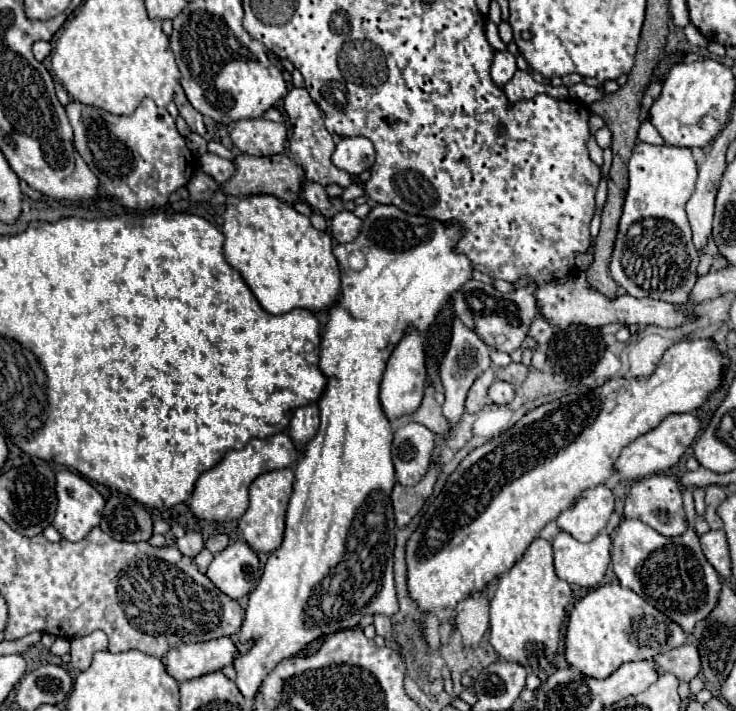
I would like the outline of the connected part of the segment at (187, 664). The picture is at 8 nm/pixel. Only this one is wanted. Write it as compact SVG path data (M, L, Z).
M221 637L205 643L183 643L163 657L167 673L175 681L189 681L233 663L237 653L245 653L251 643L237 643L237 637Z

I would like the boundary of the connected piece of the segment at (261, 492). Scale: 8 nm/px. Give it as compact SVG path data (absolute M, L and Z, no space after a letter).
M277 469L259 475L251 487L249 487L249 509L245 515L239 519L239 529L243 533L243 539L255 549L263 553L275 551L281 541L283 541L283 531L285 531L285 513L287 513L287 503L289 503L289 493L293 491L293 479L295 473L289 469Z

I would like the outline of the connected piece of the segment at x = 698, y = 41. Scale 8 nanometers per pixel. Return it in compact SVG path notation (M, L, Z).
M689 23L689 25L685 27L685 37L687 37L687 41L689 41L691 45L699 45L699 47L705 47L705 45L707 45L707 39L699 33L699 29L697 29L693 23Z

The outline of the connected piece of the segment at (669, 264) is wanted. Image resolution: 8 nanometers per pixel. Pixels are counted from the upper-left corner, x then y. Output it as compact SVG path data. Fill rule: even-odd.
M637 143L629 159L629 187L619 221L619 233L611 257L611 275L631 297L651 297L667 303L687 303L689 291L693 289L697 275L699 253L691 243L691 227L685 213L685 203L695 191L697 165L691 149L671 145L649 145Z

